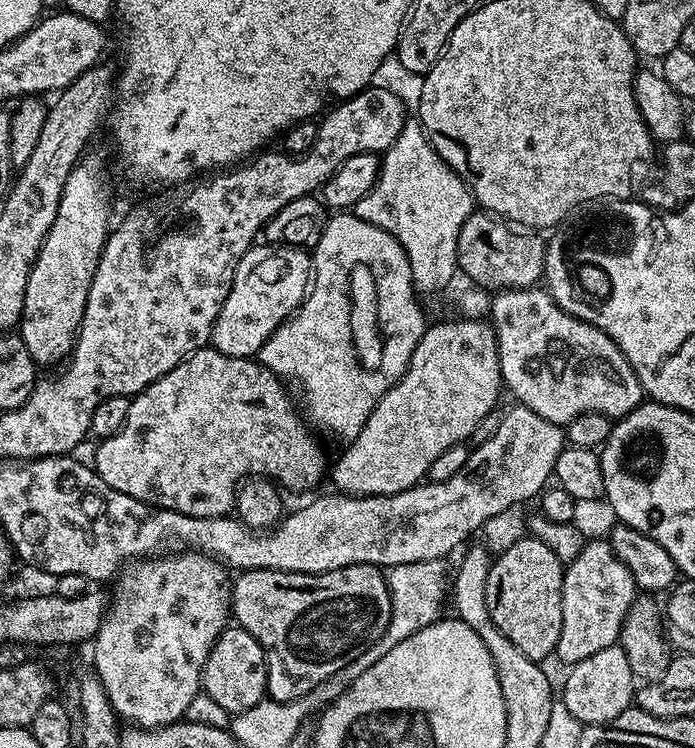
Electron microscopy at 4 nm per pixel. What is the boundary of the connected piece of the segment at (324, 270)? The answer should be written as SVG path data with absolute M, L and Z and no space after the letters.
M344 210L339 214L329 215L328 222L325 224L322 234L318 238L316 247L311 249L310 255L312 257L312 279L308 294L304 297L304 301L301 302L300 307L283 324L276 327L274 334L270 334L270 338L260 347L258 363L285 381L291 382L293 380L300 387L300 392L304 395L304 408L302 404L302 412L306 417L307 423L313 429L321 428L322 431L329 432L330 435L344 440L343 442L350 442L354 438L358 438L362 426L366 426L366 422L370 418L372 411L376 409L378 401L391 388L395 388L396 383L403 378L410 358L422 338L426 321L424 321L424 312L420 309L419 302L416 301L418 293L412 285L410 262L406 258L406 254L402 250L400 243L390 234L386 234L386 230L382 230L362 218L358 218L351 211Z

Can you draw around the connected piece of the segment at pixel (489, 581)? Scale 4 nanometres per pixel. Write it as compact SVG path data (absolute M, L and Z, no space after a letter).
M531 538L525 540L516 540L500 557L496 556L492 561L492 569L488 571L486 578L486 606L490 610L490 618L494 622L494 626L498 626L498 630L502 630L502 634L506 634L506 638L510 638L510 642L514 642L514 646L518 646L518 650L522 650L522 654L526 654L526 658L537 662L544 662L547 656L551 657L555 653L558 646L558 634L562 634L562 582L564 581L565 565L561 564L554 553L549 548L542 546L542 542Z

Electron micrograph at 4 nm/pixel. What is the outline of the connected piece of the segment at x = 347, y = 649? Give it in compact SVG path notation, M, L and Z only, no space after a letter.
M355 564L329 572L279 572L273 568L250 568L239 573L232 584L235 623L245 628L262 646L266 658L267 699L290 702L305 696L318 682L326 682L334 670L354 662L378 638L390 622L390 594L385 573L374 564Z

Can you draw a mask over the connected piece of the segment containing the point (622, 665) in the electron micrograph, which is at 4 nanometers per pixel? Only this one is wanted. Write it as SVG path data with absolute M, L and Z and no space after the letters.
M619 643L606 646L606 650L598 650L598 654L590 654L590 658L582 658L582 662L571 665L567 672L562 702L582 726L605 724L633 707L638 681L632 675Z

